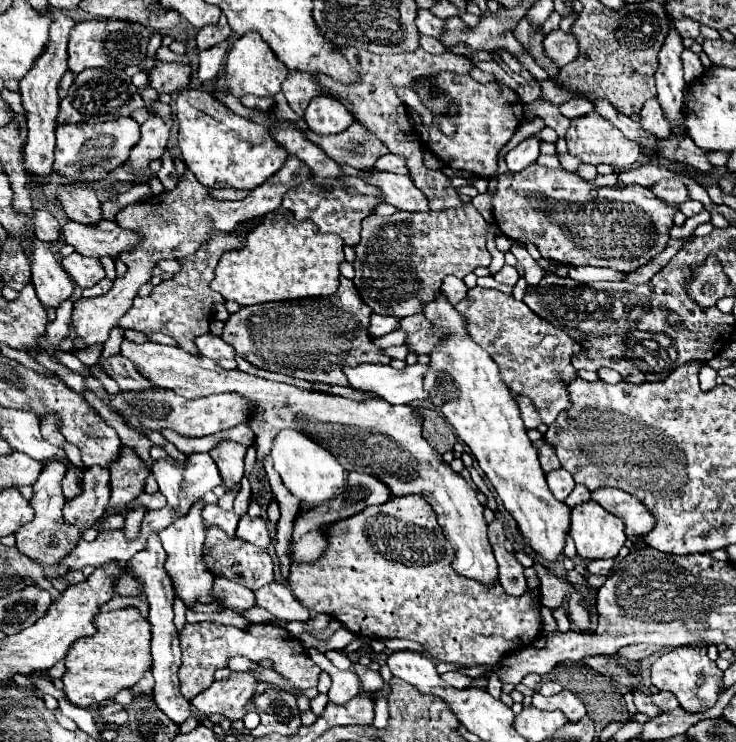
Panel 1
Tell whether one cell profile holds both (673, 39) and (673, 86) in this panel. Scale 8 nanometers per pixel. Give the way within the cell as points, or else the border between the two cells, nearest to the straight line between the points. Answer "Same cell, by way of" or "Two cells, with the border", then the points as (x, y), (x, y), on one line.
Same cell, by way of (670, 53), (674, 85)

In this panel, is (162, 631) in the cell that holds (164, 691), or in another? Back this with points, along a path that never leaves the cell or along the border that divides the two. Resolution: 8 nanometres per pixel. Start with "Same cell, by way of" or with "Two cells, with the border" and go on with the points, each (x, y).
Same cell, by way of (164, 661)

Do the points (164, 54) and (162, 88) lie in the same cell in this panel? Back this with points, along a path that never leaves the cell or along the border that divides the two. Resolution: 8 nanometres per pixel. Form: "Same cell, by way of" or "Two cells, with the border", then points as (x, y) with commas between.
Two cells, with the border (158, 61), (190, 65)

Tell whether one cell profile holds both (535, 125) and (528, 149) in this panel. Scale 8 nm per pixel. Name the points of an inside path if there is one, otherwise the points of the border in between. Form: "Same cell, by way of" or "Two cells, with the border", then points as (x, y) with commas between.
Two cells, with the border (505, 158), (517, 144), (534, 136)

